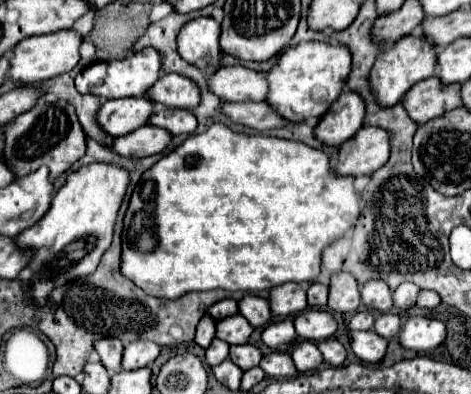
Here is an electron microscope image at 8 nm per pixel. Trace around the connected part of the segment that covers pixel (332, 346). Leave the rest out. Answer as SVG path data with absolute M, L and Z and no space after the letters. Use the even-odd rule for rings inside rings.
M325 339L325 341L317 343L317 347L323 353L325 363L329 363L333 367L341 367L347 359L347 349L337 339Z

